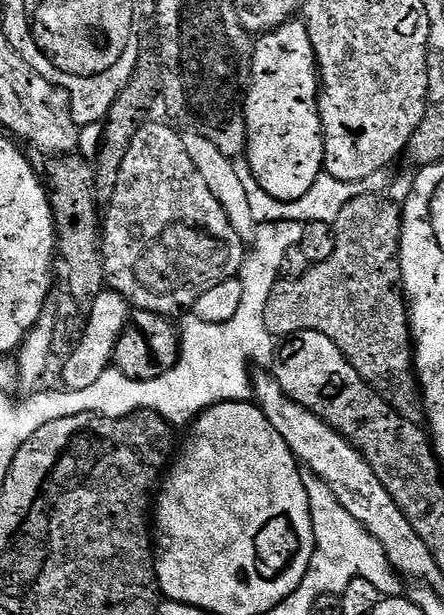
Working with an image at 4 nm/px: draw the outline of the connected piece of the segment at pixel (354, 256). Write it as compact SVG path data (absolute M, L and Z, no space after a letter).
M382 194L356 197L344 206L344 210L340 212L338 220L332 225L336 238L336 251L332 254L332 258L307 267L305 269L307 272L303 276L296 277L295 280L286 280L287 278L279 279L278 283L274 285L272 294L268 298L268 306L264 310L264 322L268 326L268 330L276 338L287 338L294 335L295 332L307 332L308 330L316 330L320 334L332 338L332 342L336 342L336 346L340 346L342 353L352 362L352 366L356 371L365 378L367 384L378 395L384 397L394 407L394 411L399 416L404 417L406 420L418 422L424 416L424 400L420 395L419 381L416 379L416 353L410 331L408 301L402 291L402 264L398 261L398 253L402 251L402 210L397 203L394 205L392 201L385 200L386 198Z

